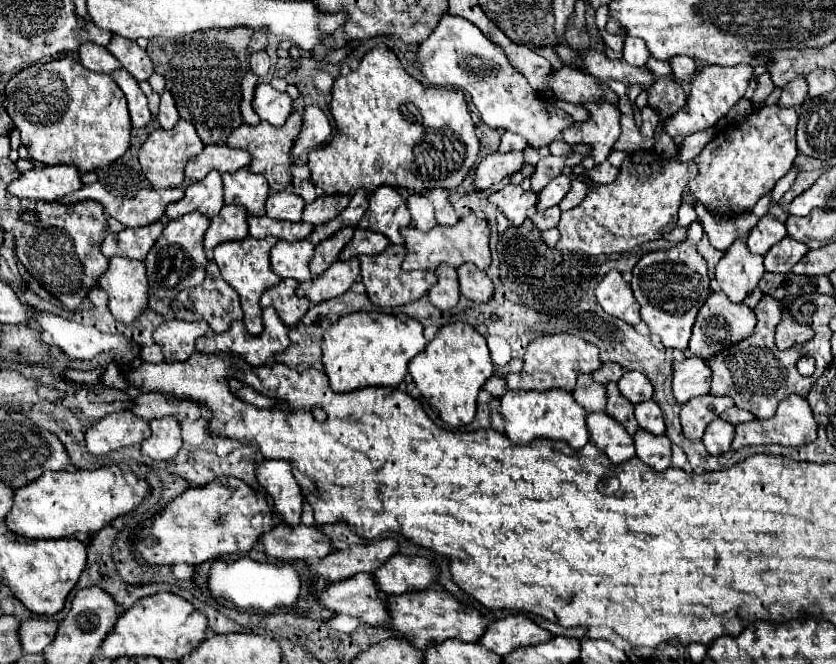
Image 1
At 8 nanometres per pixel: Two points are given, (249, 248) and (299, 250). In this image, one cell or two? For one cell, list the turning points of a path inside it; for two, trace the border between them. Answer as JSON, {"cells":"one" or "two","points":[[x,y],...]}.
{"cells":"two","points":[[279,240],[274,245],[274,248],[270,251],[270,261],[272,269],[281,277],[281,280]]}

